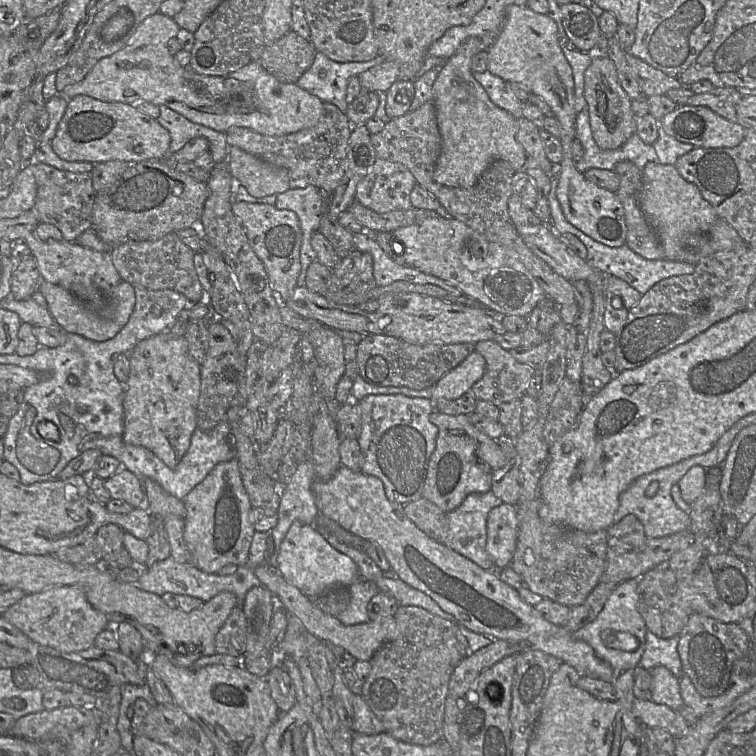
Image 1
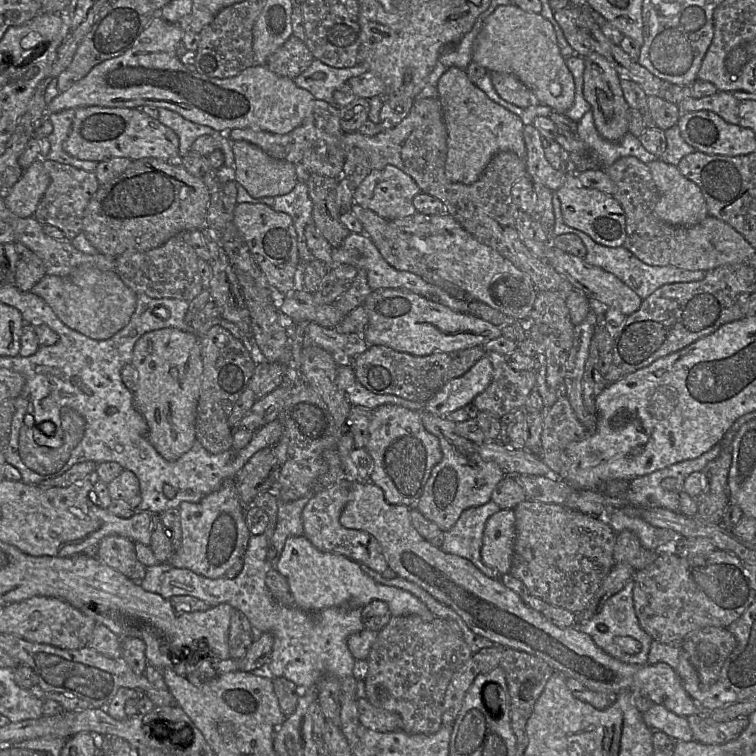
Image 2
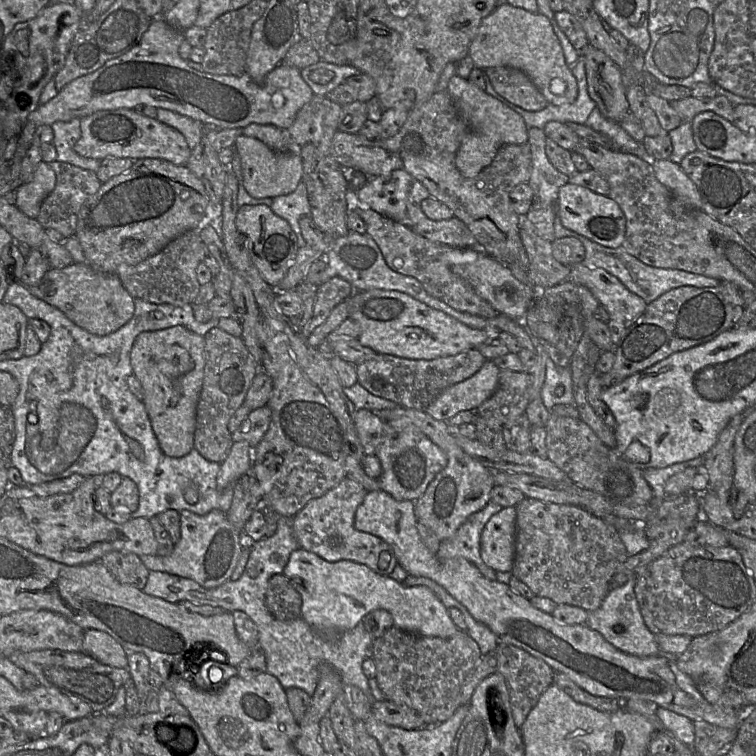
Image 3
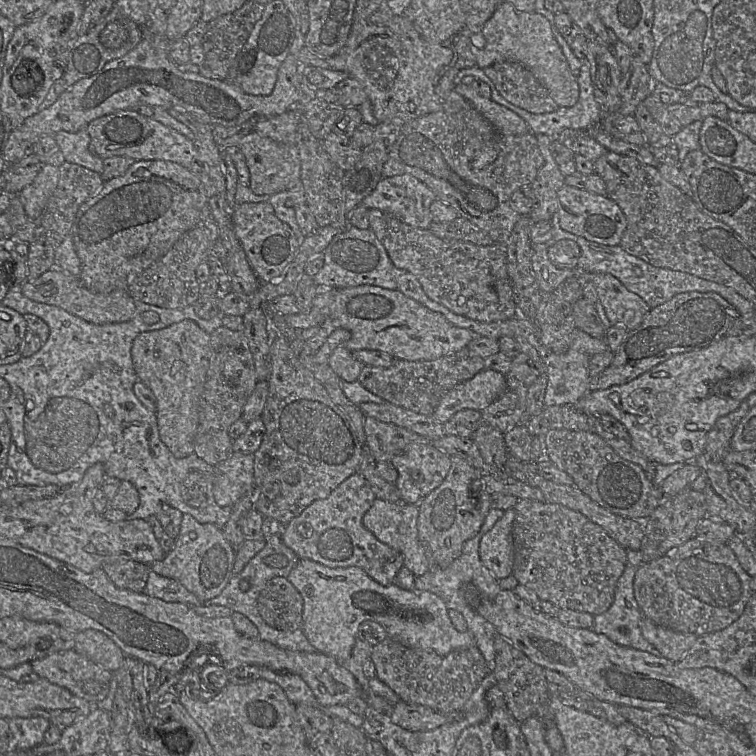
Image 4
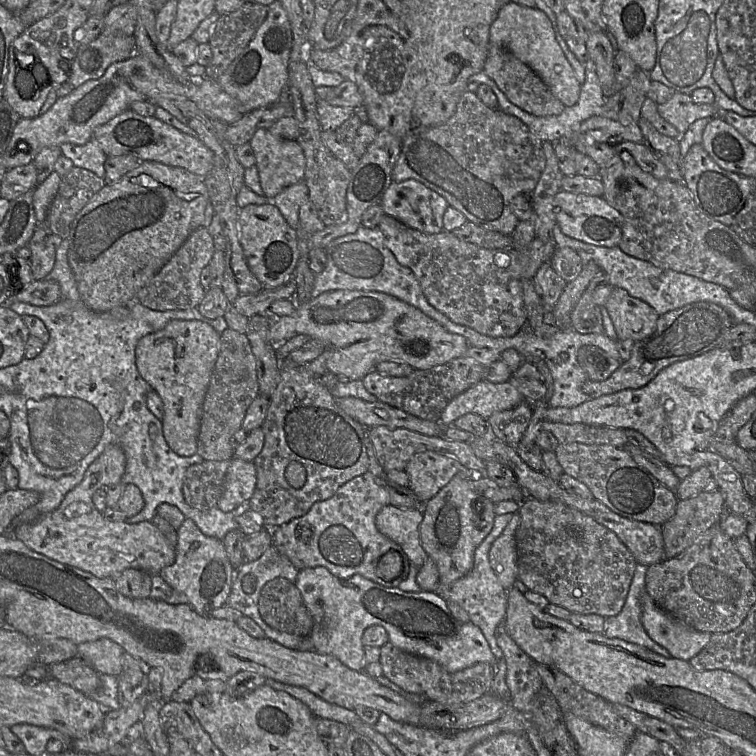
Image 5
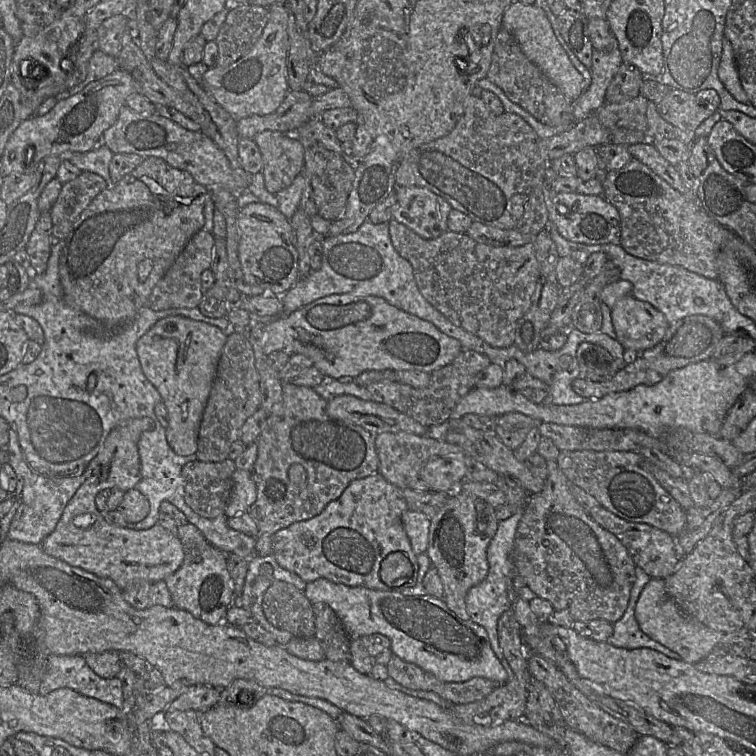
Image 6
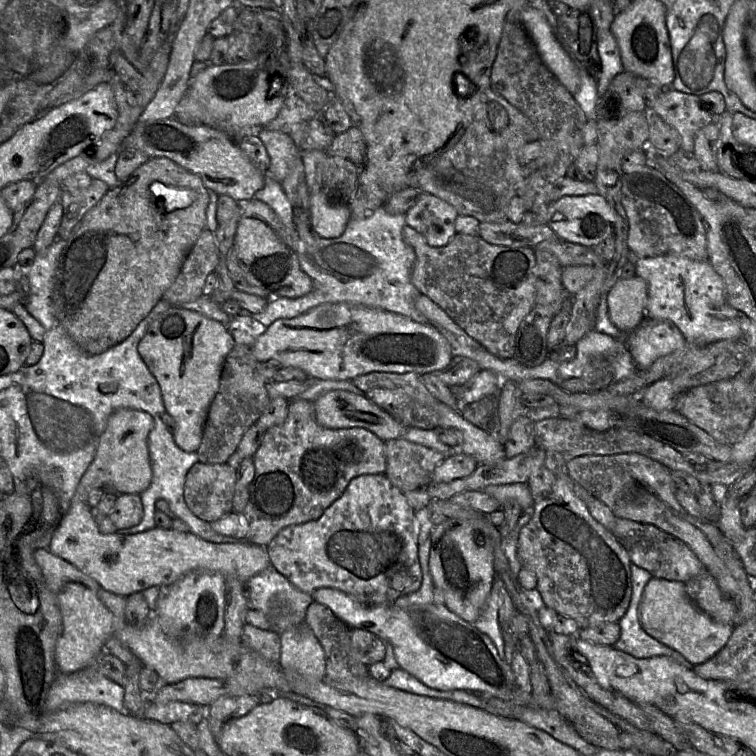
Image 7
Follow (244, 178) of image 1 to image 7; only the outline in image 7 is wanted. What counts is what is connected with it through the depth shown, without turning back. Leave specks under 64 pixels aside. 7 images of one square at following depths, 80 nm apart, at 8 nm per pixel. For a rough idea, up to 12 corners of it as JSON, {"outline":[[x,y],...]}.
{"outline":[[255,131],[266,147],[267,178],[282,183],[301,153],[289,134]]}

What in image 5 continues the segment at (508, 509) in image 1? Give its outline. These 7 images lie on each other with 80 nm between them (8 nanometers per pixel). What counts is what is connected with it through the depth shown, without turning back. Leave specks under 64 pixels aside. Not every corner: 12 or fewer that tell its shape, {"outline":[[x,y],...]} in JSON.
{"outline":[[513,514],[489,550],[489,562],[509,591],[517,578],[515,532]]}

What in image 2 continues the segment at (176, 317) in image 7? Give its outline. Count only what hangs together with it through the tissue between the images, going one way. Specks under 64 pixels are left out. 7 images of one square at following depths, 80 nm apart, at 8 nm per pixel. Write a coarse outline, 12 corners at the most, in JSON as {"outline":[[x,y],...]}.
{"outline":[[177,328],[135,344],[134,403],[176,461],[196,441],[201,340]]}

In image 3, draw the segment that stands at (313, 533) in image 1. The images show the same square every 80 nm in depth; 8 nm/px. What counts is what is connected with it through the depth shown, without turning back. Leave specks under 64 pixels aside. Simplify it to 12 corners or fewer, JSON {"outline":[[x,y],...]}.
{"outline":[[294,550],[283,575],[321,633],[378,609],[397,628],[460,631],[438,596],[349,560]]}

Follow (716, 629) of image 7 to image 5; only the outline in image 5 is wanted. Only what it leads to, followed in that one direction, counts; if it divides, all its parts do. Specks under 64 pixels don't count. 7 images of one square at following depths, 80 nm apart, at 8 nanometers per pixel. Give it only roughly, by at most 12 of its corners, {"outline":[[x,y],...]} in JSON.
{"outline":[[645,591],[641,624],[674,659],[689,661],[712,634],[660,609]]}

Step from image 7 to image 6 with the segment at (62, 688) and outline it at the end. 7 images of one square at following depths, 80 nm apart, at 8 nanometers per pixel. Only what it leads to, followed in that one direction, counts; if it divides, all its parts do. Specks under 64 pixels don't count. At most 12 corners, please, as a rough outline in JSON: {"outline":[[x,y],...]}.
{"outline":[[49,655],[39,694],[69,688],[123,707],[117,677],[82,655]]}

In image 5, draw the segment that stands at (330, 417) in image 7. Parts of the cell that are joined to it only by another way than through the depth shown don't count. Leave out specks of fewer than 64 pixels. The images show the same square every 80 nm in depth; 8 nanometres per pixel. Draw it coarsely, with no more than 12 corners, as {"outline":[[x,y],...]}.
{"outline":[[344,397],[339,407],[366,428],[440,436],[442,425],[384,402]]}

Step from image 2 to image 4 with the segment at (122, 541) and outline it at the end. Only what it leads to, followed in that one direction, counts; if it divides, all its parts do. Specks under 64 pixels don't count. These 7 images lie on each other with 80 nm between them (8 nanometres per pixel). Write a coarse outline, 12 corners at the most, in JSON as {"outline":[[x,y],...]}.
{"outline":[[128,560],[102,569],[118,588],[145,594],[150,565]]}

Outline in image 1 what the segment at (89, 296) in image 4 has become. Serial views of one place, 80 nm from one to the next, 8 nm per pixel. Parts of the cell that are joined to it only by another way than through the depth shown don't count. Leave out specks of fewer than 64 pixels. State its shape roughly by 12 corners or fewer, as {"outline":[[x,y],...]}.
{"outline":[[41,280],[56,322],[95,341],[128,323],[136,291],[127,281],[92,309],[69,290]]}

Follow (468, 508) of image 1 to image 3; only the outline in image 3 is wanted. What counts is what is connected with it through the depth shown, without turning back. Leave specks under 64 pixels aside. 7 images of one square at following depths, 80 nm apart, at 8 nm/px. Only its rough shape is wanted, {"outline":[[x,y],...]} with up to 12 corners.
{"outline":[[489,502],[441,542],[440,560],[463,557],[484,577],[496,571],[481,558],[489,519],[502,509]]}

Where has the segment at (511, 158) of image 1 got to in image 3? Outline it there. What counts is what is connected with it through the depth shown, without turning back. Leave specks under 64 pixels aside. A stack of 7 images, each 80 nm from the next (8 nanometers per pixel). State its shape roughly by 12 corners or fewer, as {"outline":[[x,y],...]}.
{"outline":[[455,74],[451,96],[468,133],[456,166],[475,178],[505,144],[525,144],[523,117]]}

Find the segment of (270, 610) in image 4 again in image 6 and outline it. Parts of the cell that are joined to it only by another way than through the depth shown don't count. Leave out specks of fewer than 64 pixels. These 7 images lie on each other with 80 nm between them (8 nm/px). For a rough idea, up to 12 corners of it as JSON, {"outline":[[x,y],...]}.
{"outline":[[275,581],[263,597],[269,623],[297,638],[315,637],[312,604]]}

